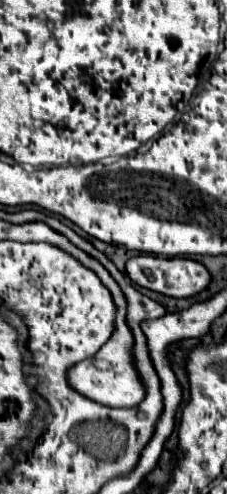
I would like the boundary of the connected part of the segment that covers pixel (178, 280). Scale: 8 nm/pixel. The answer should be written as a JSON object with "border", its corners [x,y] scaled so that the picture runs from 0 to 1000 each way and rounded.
{"border":[[[586,520],[577,528],[559,528],[559,557],[577,569],[595,569],[604,577],[744,597],[744,601],[850,601],[877,597],[894,585],[912,585],[912,577],[930,573],[930,553],[912,553],[912,545],[894,545],[894,532],[815,524],[815,520]]]}

